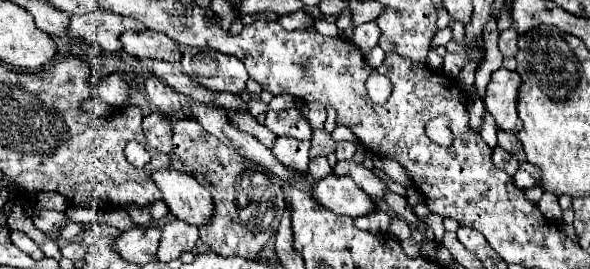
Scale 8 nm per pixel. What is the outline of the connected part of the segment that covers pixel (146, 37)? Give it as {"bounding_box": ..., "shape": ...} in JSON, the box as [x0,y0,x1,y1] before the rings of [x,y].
{"bounding_box":[120,30,182,62],"shape":[[[144,30],[144,32],[124,32],[120,36],[122,48],[136,58],[156,58],[164,62],[178,62],[182,56],[176,48],[176,42],[162,32]]]}

